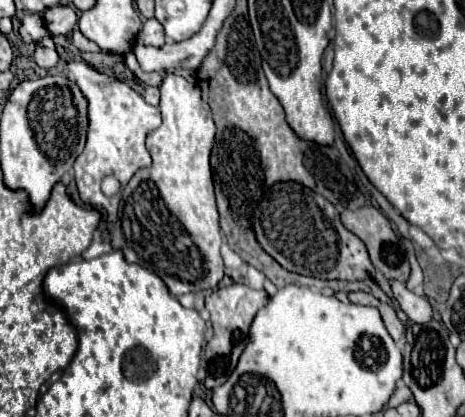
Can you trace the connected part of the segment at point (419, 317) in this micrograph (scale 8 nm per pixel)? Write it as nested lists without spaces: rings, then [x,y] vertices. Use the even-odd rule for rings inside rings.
[[[397,280],[391,282],[391,288],[393,288],[395,298],[397,298],[399,304],[401,304],[401,310],[407,314],[407,318],[409,318],[411,322],[423,324],[423,322],[429,322],[429,320],[431,320],[433,310],[431,310],[431,304],[427,302],[427,298],[413,294],[411,290],[405,288],[403,282],[397,282]]]

